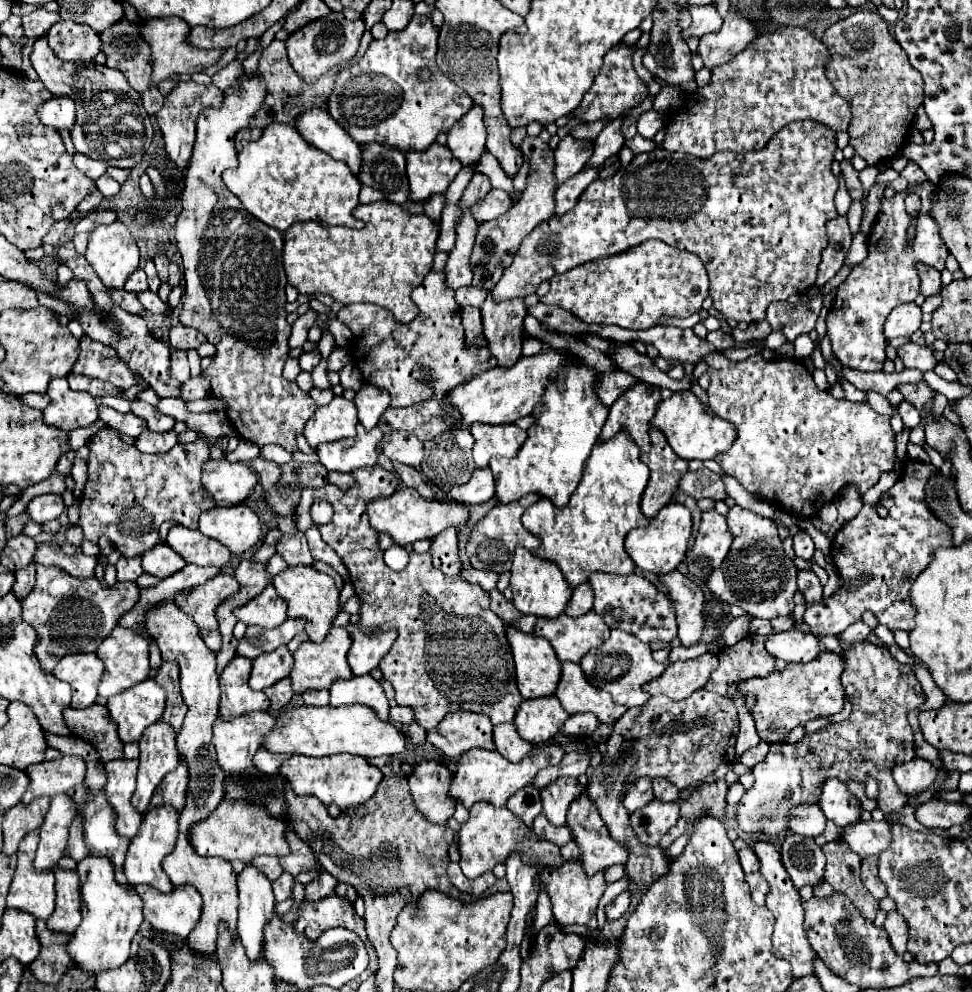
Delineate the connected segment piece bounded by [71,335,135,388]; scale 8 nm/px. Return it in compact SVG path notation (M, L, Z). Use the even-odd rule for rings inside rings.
M84 335L81 340L81 354L71 372L93 376L93 378L111 382L113 386L119 386L119 388L131 388L135 384L135 374L119 359L113 348L95 342Z

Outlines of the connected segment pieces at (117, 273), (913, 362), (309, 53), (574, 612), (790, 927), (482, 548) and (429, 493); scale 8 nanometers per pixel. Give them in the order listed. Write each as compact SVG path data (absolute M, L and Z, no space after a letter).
M113 222L89 234L85 258L109 290L121 290L139 266L139 248L127 226Z
M907 342L901 348L897 348L897 356L903 360L905 368L919 368L921 372L933 370L937 364L937 360L933 358L933 350L915 342Z
M343 8L341 12L329 12L325 18L305 24L287 38L289 62L295 68L295 72L303 80L307 80L307 84L315 84L317 78L323 76L329 68L345 64L355 56L363 32L365 32L365 24L359 12L351 8Z
M585 582L585 584L579 584L575 590L573 590L573 596L565 608L565 614L567 616L583 616L587 614L589 610L593 608L593 592L591 592L591 586Z
M751 840L749 848L759 856L761 862L761 874L769 882L769 892L767 892L767 908L775 916L775 932L773 932L773 952L775 956L787 960L793 966L793 976L809 976L813 974L813 962L815 962L815 950L811 948L805 928L803 928L803 906L801 906L801 896L799 890L791 884L791 878L787 876L787 870L781 864L781 856L775 848L773 842L763 842L763 840Z
M527 494L517 502L511 504L495 504L489 514L477 522L475 530L471 532L469 544L467 544L467 556L473 568L477 570L493 570L497 574L503 574L511 570L511 560L513 560L513 550L515 546L525 546L529 550L535 550L539 546L539 540L521 524L521 514L539 500L539 494Z
M395 462L395 472L399 474L399 478L403 480L405 486L417 490L417 492L419 492L421 496L425 496L425 498L435 498L435 492L433 492L433 490L423 482L421 474L419 474L413 466L403 466L403 464Z

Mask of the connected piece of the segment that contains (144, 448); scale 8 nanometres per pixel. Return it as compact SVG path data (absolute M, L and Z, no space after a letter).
M143 430L135 438L135 448L139 452L147 452L147 454L167 452L175 444L177 444L177 434L173 430L171 432L165 432L165 434L157 434L157 432L151 432L151 430Z

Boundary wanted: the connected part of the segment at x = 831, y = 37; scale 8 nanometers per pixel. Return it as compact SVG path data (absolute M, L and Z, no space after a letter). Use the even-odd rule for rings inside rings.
M861 10L835 22L825 30L821 40L831 52L831 64L827 64L829 78L851 102L849 144L869 166L896 156L897 150L899 154L904 147L915 112L923 102L923 80L919 72L909 64L907 54L889 34L885 20L877 12Z

